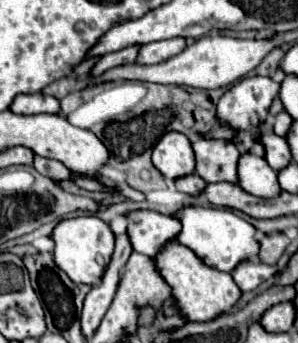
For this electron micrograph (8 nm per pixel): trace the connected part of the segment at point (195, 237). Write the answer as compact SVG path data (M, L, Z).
M184 206L176 214L172 214L180 224L182 230L174 238L176 242L188 246L206 266L216 270L232 272L236 264L250 260L258 254L258 242L254 238L256 228L236 216L228 208L204 208L204 206Z

